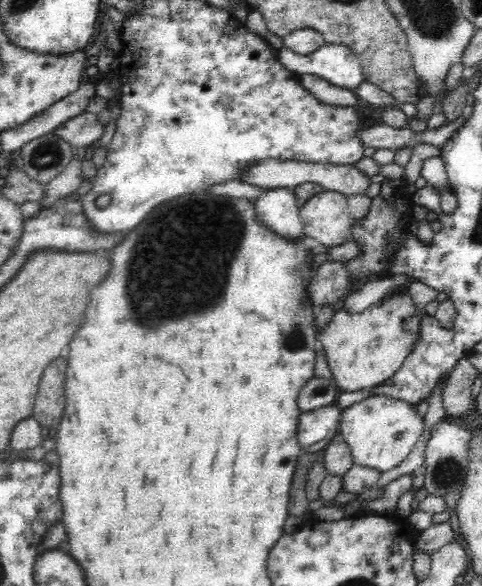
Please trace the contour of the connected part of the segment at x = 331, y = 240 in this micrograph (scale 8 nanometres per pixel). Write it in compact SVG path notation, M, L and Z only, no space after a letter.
M317 190L300 208L304 236L327 248L349 241L352 219L346 199L341 192Z

